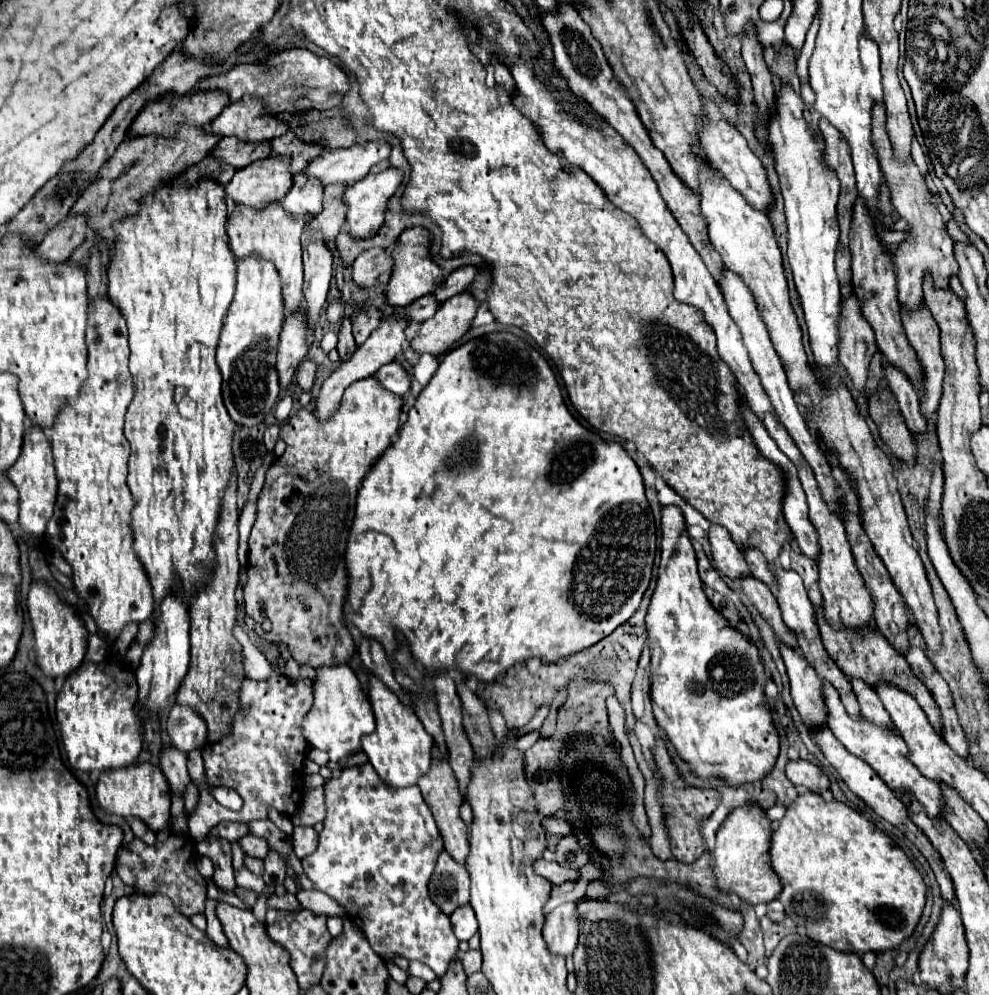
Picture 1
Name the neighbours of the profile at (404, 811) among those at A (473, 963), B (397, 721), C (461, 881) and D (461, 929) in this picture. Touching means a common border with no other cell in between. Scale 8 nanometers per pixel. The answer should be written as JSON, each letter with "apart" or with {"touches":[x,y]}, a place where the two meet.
{"A":{"touches":[457,950]},"B":{"touches":[384,781]},"C":{"touches":[428,888]},"D":{"touches":[453,930]}}

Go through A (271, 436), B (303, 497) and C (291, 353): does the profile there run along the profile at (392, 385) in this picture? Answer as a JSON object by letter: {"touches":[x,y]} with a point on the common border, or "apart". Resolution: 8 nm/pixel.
{"A":"apart","B":{"touches":[386,388]},"C":"apart"}

